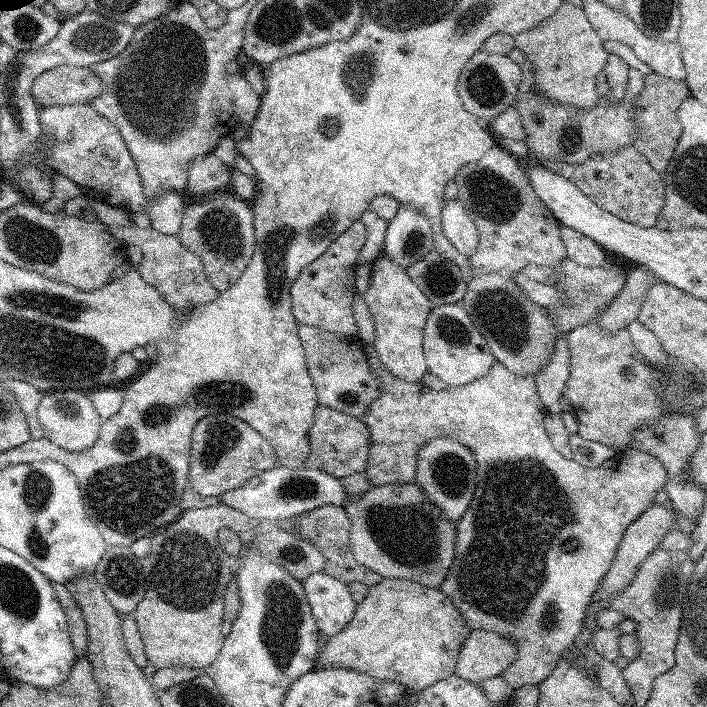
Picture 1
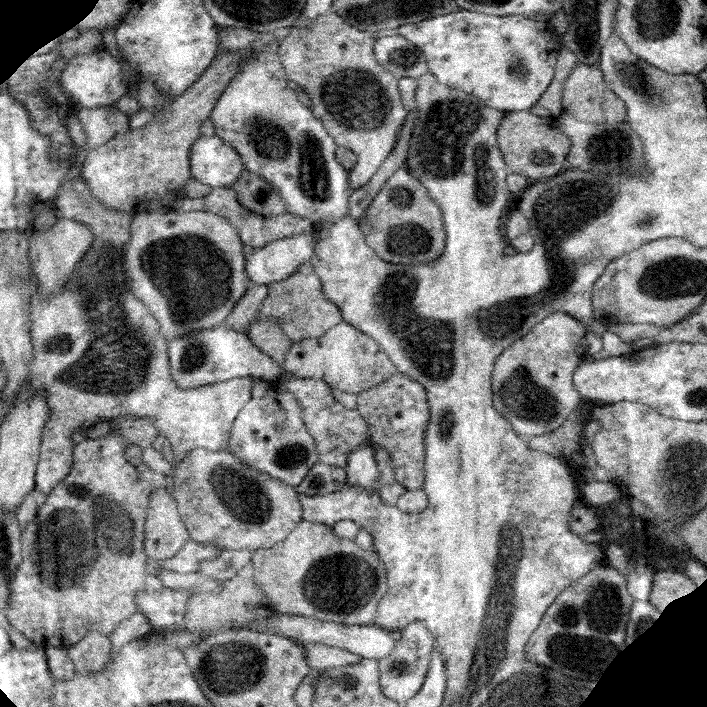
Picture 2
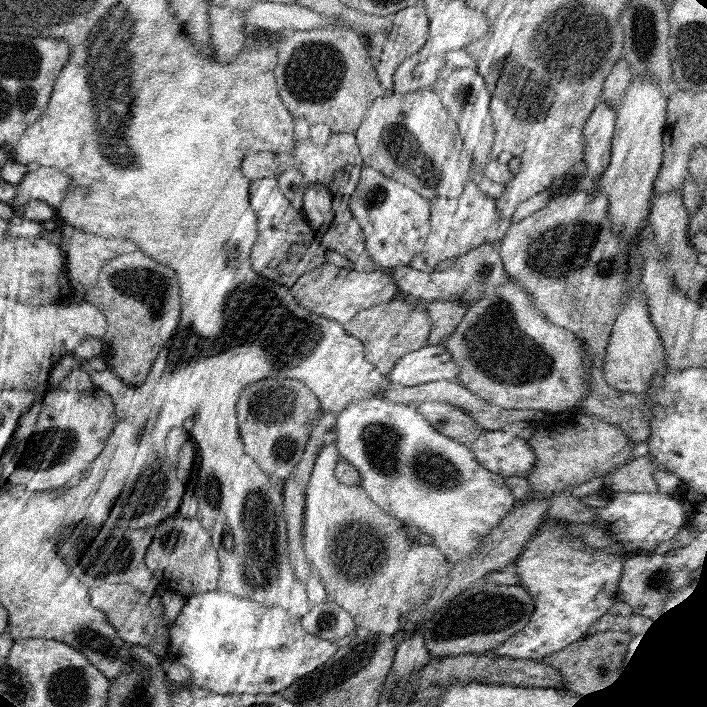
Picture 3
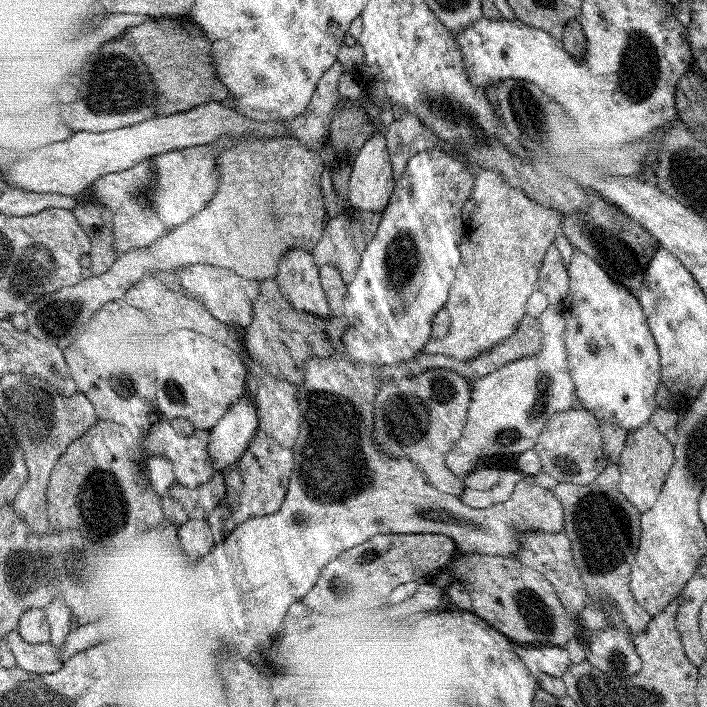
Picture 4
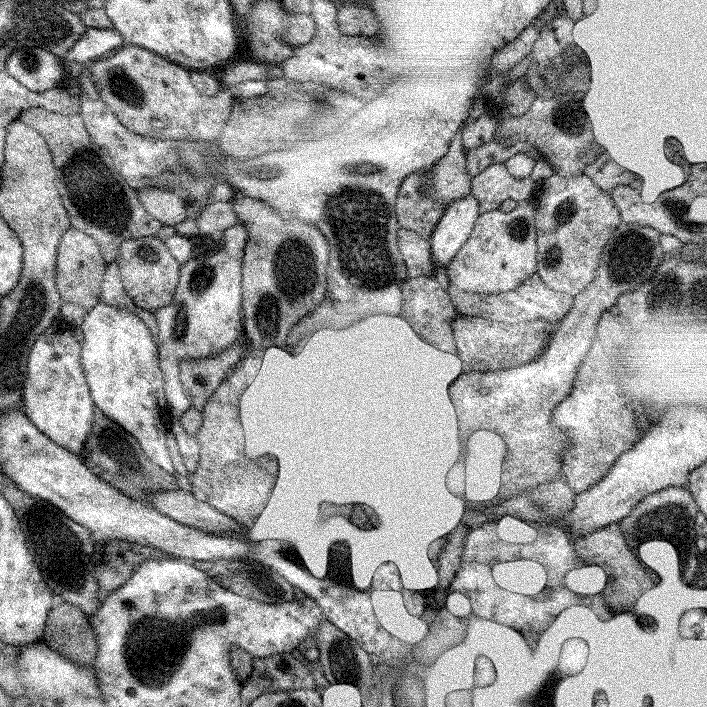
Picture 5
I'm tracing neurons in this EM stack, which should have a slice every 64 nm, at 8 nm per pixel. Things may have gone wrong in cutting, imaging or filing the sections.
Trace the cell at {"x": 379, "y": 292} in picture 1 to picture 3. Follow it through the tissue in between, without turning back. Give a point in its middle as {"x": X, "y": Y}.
{"x": 345, "y": 236}

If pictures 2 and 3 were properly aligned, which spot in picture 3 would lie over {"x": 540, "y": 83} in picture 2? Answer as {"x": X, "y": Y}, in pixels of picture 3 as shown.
{"x": 183, "y": 624}

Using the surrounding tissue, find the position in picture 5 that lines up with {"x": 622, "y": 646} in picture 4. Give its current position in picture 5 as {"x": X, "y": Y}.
{"x": 31, "y": 83}

